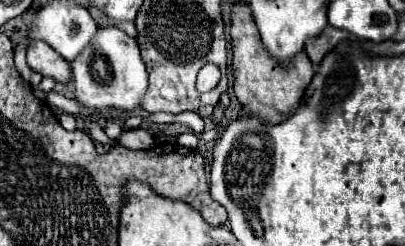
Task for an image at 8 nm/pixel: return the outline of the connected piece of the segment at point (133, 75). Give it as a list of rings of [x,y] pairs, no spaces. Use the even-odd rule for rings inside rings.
[[[97,29],[93,37],[93,45],[89,45],[79,57],[75,57],[73,65],[73,87],[75,87],[75,99],[91,109],[105,109],[105,107],[117,107],[117,109],[139,109],[141,97],[147,91],[147,71],[139,55],[139,45],[135,39],[131,39],[121,29]],[[103,61],[112,71],[112,76],[105,75],[103,71],[97,71],[95,63]]]

